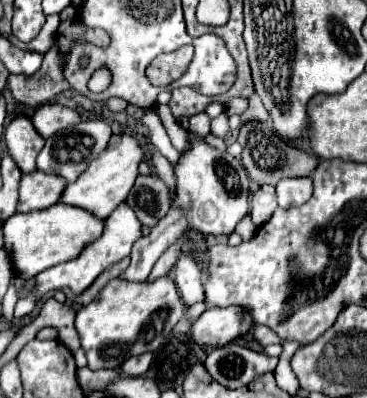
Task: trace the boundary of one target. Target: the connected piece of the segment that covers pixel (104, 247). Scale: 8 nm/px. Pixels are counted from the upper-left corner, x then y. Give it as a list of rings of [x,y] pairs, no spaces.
[[[121,203],[107,219],[103,219],[103,233],[91,241],[91,245],[87,245],[87,249],[83,249],[83,253],[79,253],[79,257],[67,261],[67,263],[61,263],[61,265],[55,265],[55,267],[49,267],[45,269],[43,273],[39,273],[33,281],[33,285],[29,287],[31,291],[35,291],[35,299],[41,301],[45,295],[49,295],[51,291],[55,289],[61,289],[61,287],[69,287],[73,289],[75,293],[81,293],[85,291],[95,279],[99,273],[103,273],[109,265],[125,259],[129,253],[131,253],[131,247],[133,243],[141,237],[141,223],[139,219],[135,217],[135,211],[127,205],[127,203]]]

